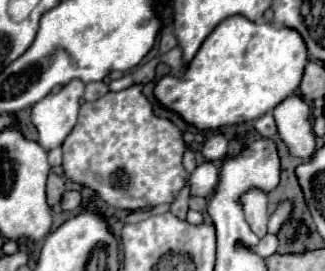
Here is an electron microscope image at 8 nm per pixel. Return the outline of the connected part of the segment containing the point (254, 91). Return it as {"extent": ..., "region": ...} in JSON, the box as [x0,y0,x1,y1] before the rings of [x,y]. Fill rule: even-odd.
{"extent":[153,16,307,130],"region":[[[229,16],[205,38],[183,76],[167,74],[157,80],[153,96],[187,124],[199,130],[217,130],[271,112],[297,90],[305,64],[307,48],[297,30]]]}

